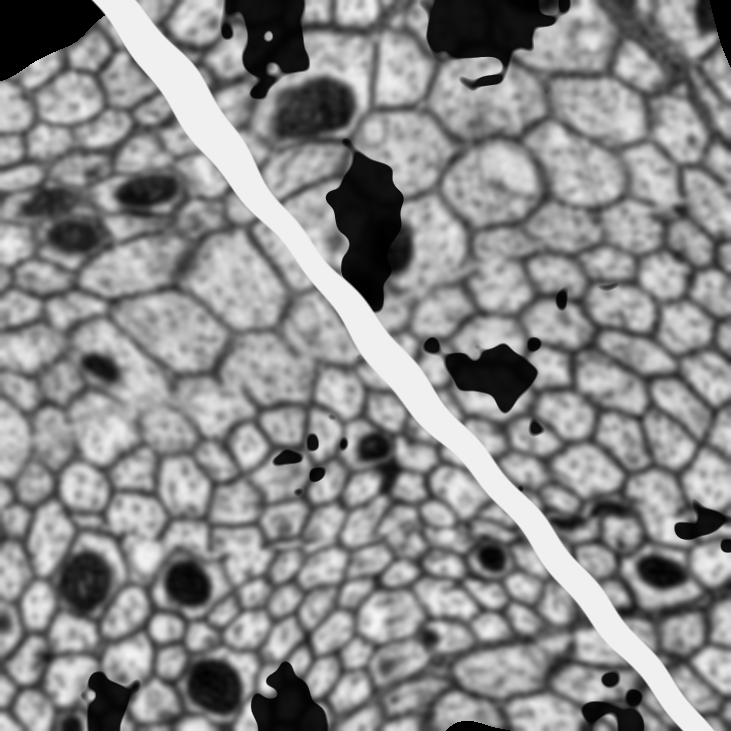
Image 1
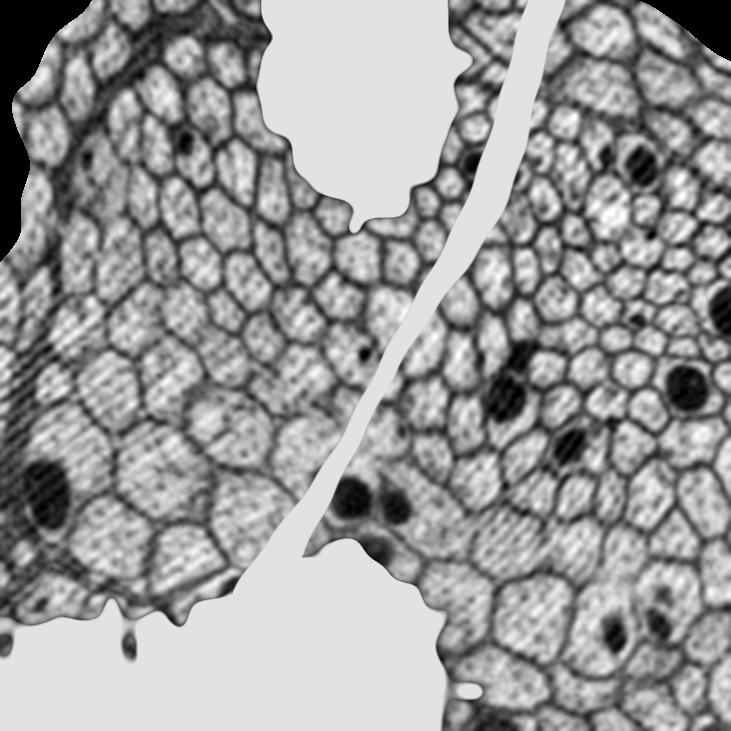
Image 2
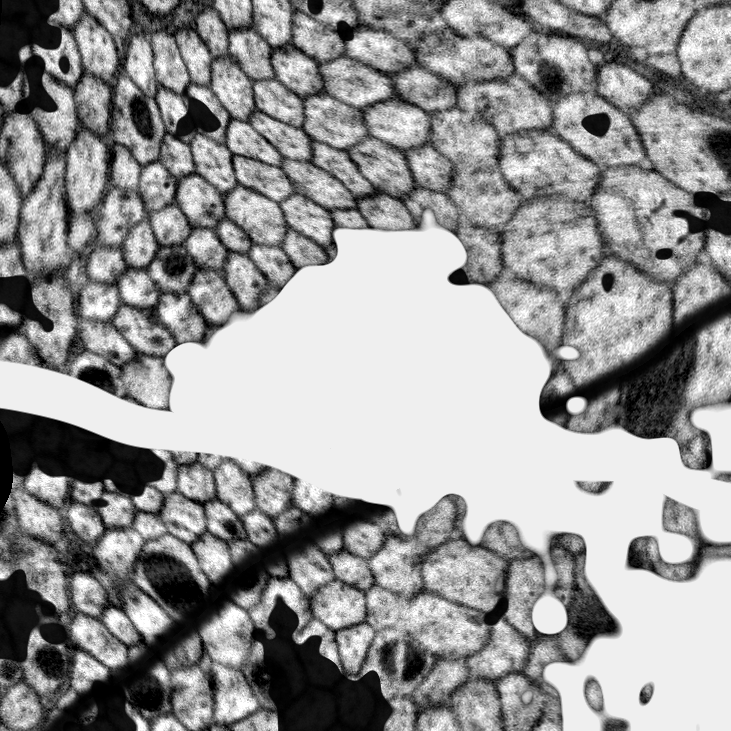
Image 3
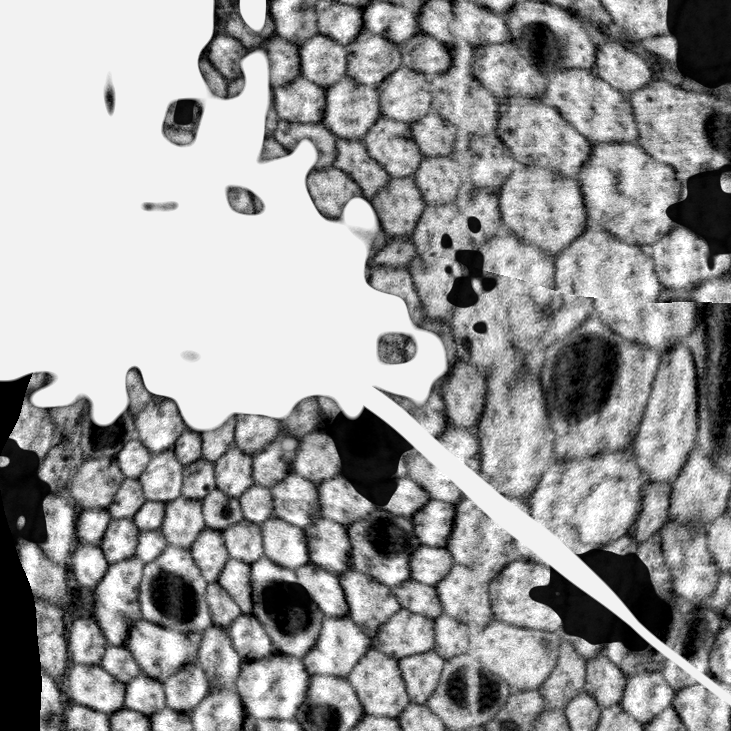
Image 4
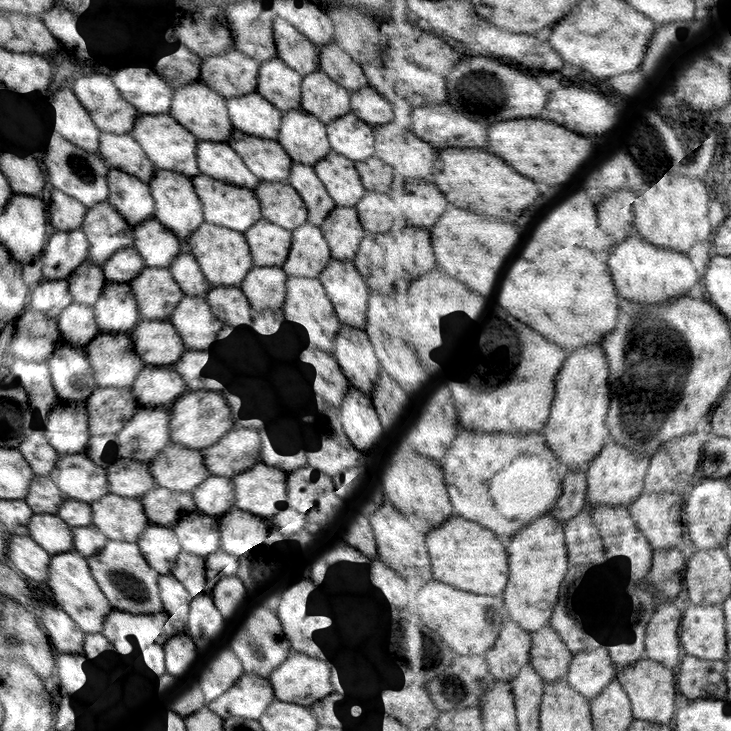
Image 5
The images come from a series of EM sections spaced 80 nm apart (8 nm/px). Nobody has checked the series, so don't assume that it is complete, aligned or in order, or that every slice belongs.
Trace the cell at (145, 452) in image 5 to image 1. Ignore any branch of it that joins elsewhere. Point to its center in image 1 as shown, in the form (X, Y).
(371, 559)

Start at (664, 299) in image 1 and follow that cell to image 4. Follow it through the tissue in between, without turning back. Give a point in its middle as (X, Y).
(402, 94)

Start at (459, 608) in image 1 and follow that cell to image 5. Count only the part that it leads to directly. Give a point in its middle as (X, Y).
(73, 381)

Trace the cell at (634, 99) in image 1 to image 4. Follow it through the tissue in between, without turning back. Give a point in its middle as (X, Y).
(593, 107)

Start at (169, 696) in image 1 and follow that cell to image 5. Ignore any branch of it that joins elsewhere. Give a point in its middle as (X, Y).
(179, 656)

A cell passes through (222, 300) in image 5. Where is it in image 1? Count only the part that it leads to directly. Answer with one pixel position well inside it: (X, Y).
(527, 473)

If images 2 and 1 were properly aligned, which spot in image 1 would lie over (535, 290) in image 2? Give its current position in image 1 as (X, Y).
(418, 510)

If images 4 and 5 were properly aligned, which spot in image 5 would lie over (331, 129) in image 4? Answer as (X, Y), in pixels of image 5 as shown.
(282, 144)

